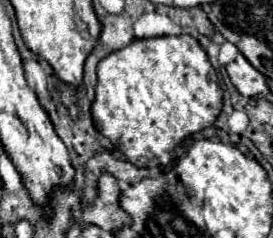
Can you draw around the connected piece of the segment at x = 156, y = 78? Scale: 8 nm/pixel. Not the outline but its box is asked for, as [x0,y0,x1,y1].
[91,34,223,168]

